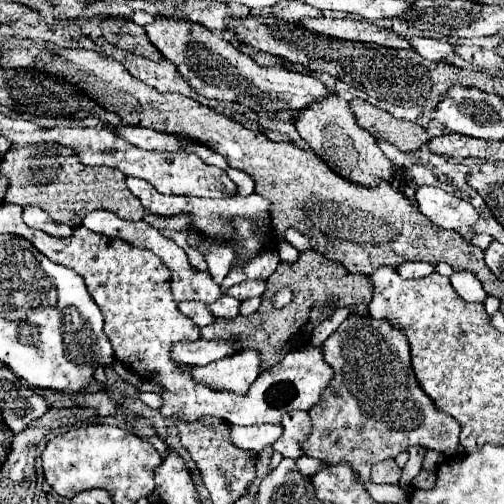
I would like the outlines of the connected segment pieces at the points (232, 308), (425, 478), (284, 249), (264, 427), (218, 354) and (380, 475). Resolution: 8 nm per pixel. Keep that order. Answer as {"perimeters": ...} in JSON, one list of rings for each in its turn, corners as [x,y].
{"perimeters":[[[[223,294],[217,302],[209,304],[209,312],[215,318],[235,318],[239,314],[239,302],[235,298],[229,298]]],[[[423,470],[423,472],[413,480],[413,484],[415,484],[415,488],[431,490],[431,488],[435,486],[435,478],[437,478],[437,474],[435,474],[433,470]]],[[[279,242],[277,244],[277,252],[281,256],[283,262],[293,262],[295,256],[299,256],[299,250],[295,250],[293,246],[289,246],[289,242]]],[[[261,424],[261,426],[231,426],[231,440],[237,444],[237,448],[261,452],[265,446],[273,444],[283,434],[283,428],[277,424]]],[[[195,340],[195,342],[175,342],[171,346],[171,360],[175,364],[189,364],[189,366],[205,366],[209,362],[221,360],[229,356],[229,342],[207,342],[207,340]]],[[[383,460],[377,466],[373,466],[371,482],[373,484],[399,484],[401,468],[395,464],[395,460]]]]}

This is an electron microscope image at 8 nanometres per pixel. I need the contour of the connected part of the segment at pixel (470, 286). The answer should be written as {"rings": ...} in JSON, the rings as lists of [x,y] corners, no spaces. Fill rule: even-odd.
{"rings":[[[455,272],[451,276],[451,284],[453,284],[457,296],[461,300],[465,300],[465,302],[479,302],[479,304],[483,304],[487,300],[487,294],[485,294],[481,282],[473,274]]]}

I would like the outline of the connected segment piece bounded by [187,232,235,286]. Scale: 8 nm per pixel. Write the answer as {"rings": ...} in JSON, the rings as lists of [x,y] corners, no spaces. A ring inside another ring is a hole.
{"rings":[[[189,232],[187,236],[187,242],[191,248],[199,250],[207,264],[209,264],[209,274],[213,274],[213,280],[221,286],[223,278],[227,276],[229,268],[231,268],[231,260],[233,260],[233,248],[231,246],[213,246],[213,244],[207,244],[203,238],[199,238],[195,232]]]}

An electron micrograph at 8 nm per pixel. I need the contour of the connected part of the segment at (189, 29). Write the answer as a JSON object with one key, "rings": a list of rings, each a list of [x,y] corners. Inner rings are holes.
{"rings":[[[155,18],[153,24],[145,26],[145,30],[149,40],[169,62],[177,66],[177,70],[189,82],[189,86],[209,100],[239,102],[257,114],[267,114],[269,118],[273,116],[285,120],[281,112],[301,112],[313,102],[333,94],[333,90],[329,90],[321,80],[313,76],[289,72],[281,66],[259,66],[255,60],[237,50],[231,42],[223,40],[217,32],[211,32],[201,24],[179,18]]]}

